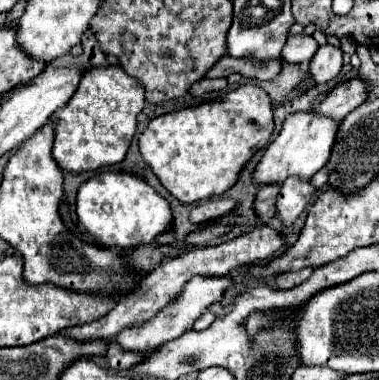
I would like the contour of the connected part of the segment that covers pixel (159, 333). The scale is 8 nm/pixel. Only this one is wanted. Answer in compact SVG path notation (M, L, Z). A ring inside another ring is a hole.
M223 275L223 277L195 277L189 279L189 283L185 283L185 287L181 289L181 295L177 295L175 303L167 305L165 309L161 309L153 319L137 325L137 327L129 327L127 331L121 331L121 335L117 335L117 343L129 351L147 351L153 347L159 347L171 339L181 337L183 333L187 333L195 319L199 319L213 303L219 303L223 299L223 293L227 291L227 287L233 283L231 275Z

